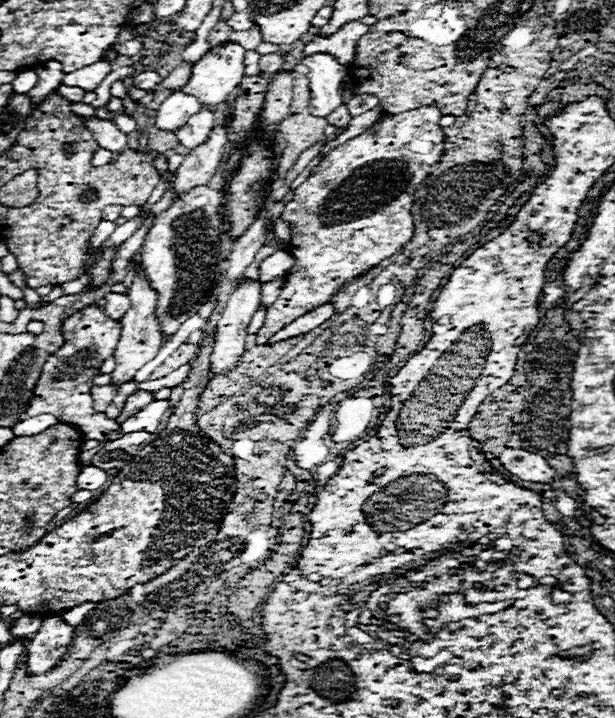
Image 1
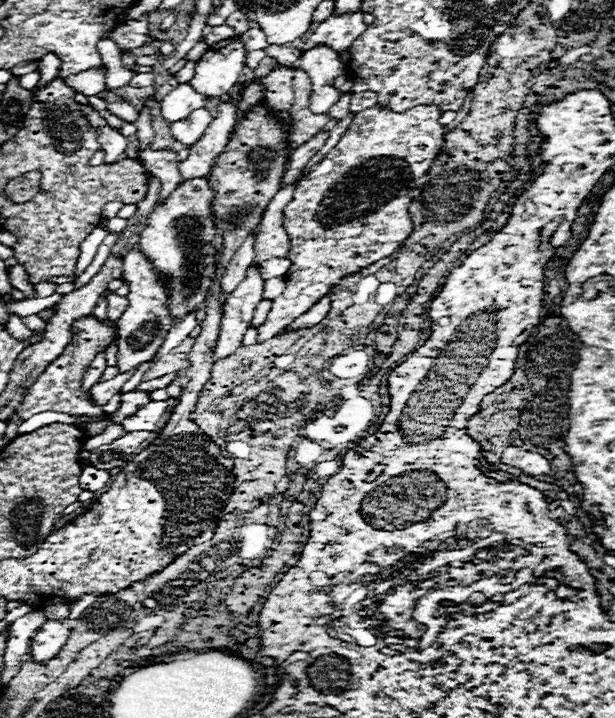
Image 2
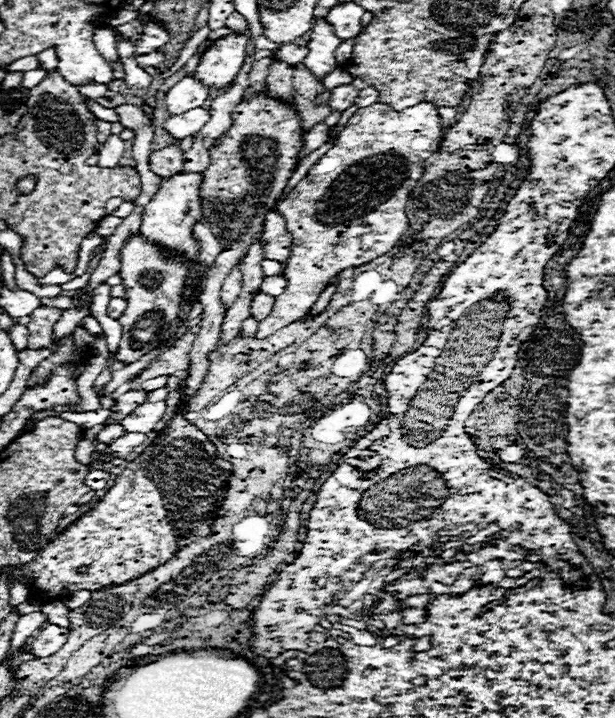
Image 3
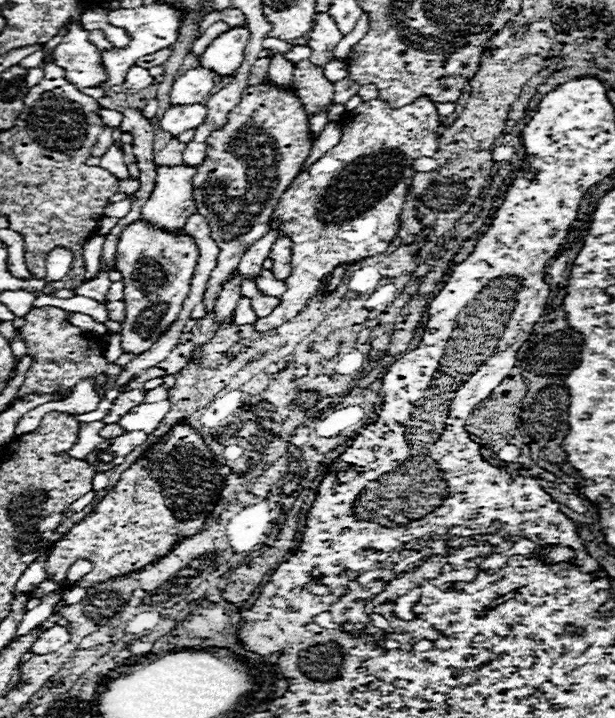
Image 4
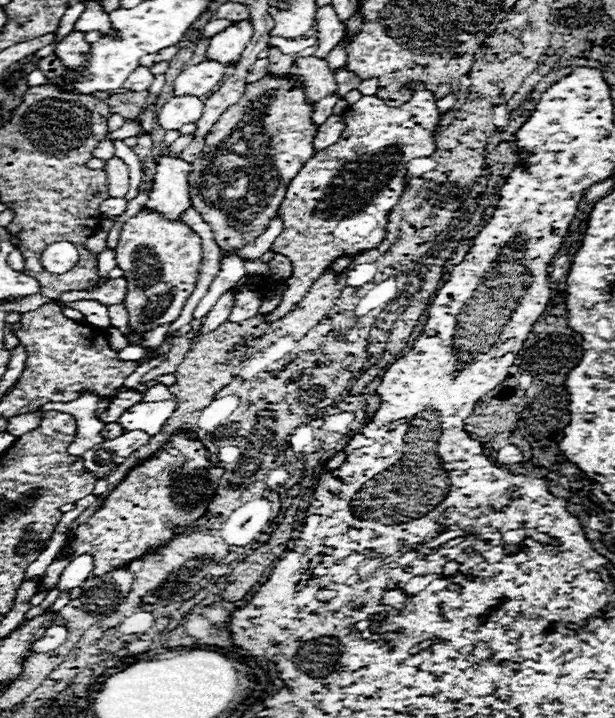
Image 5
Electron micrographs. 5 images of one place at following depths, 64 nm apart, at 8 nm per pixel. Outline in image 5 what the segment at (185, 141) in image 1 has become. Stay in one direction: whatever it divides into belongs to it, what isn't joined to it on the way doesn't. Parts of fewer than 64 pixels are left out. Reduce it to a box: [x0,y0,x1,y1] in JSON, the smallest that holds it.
[158,96,204,130]

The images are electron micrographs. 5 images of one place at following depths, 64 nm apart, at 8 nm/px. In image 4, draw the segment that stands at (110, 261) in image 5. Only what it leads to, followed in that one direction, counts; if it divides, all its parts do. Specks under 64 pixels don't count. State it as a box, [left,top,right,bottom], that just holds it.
[73,274,110,304]

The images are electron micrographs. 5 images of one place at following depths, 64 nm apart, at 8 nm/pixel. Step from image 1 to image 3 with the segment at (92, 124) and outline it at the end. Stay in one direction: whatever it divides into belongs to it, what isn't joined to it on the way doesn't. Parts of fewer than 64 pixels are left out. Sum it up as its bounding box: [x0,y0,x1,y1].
[100,134,126,168]

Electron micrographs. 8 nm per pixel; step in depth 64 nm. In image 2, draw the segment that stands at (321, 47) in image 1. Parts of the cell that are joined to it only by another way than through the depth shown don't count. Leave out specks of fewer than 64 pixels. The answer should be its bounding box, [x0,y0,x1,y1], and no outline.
[302,12,366,54]

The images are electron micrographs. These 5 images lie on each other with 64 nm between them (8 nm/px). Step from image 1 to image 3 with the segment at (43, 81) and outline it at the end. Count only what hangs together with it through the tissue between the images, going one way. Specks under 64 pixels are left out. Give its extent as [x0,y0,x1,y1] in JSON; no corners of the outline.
[38,48,58,72]

